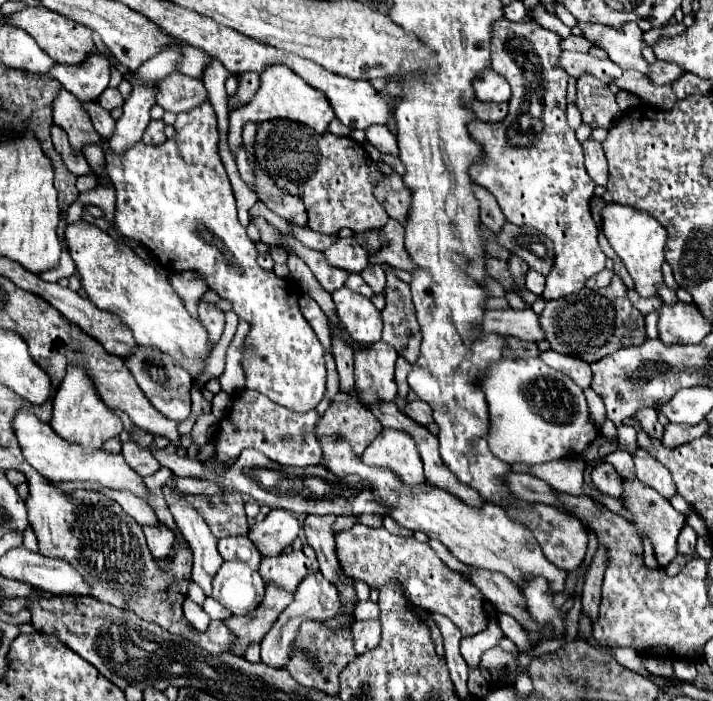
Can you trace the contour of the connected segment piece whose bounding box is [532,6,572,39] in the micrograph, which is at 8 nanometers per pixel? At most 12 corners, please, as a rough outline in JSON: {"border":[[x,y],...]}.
{"border":[[542,6],[532,10],[540,26],[558,32],[563,39],[572,34],[560,18]]}

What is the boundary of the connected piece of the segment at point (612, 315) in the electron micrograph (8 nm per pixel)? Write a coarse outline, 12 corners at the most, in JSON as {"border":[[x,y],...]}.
{"border":[[618,276],[546,302],[554,352],[598,362],[646,340]]}

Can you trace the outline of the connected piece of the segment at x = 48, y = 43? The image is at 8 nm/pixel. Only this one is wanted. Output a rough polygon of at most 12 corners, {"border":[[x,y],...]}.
{"border":[[48,8],[2,20],[26,30],[58,64],[80,64],[92,32]]}

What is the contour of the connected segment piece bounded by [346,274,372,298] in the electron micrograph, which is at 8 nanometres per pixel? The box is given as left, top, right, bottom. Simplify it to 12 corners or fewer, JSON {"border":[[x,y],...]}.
{"border":[[350,274],[346,286],[354,292],[372,298],[360,274]]}

